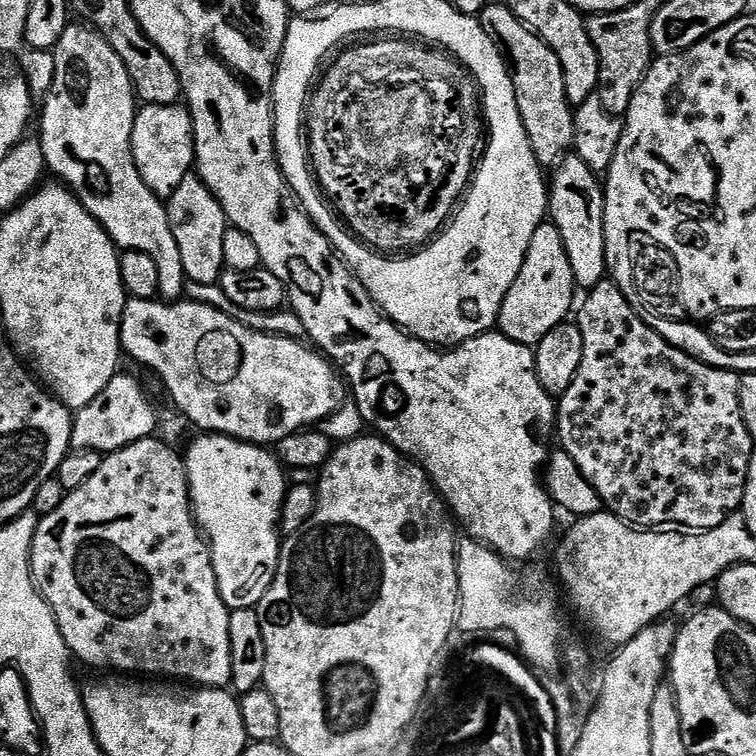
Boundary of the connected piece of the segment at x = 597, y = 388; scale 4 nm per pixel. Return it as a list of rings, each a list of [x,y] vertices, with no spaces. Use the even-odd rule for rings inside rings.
[[[601,282],[585,296],[588,297],[585,298],[578,317],[582,330],[581,365],[578,366],[573,384],[558,400],[558,440],[564,443],[561,444],[563,451],[568,452],[570,458],[574,458],[578,470],[603,500],[603,507],[641,530],[660,530],[665,526],[679,526],[684,530],[707,530],[726,522],[728,516],[737,515],[744,503],[750,458],[754,455],[754,439],[747,432],[742,406],[739,404],[740,376],[730,368],[713,368],[711,364],[675,348],[669,340],[662,338],[651,326],[642,322],[634,306],[630,306],[630,302],[614,282]]]

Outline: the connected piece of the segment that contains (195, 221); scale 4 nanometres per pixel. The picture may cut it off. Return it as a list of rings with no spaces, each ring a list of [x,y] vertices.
[[[189,174],[182,186],[167,197],[168,221],[178,242],[178,254],[182,254],[184,275],[194,284],[215,284],[226,270],[223,260],[223,236],[229,230],[229,223],[224,218],[224,208],[216,196],[208,189],[199,175]]]

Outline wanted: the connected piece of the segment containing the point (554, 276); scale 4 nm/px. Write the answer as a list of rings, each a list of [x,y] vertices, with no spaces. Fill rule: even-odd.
[[[551,222],[539,224],[534,230],[534,238],[530,238],[530,246],[526,250],[526,258],[518,270],[518,278],[510,286],[506,298],[500,307],[498,331],[503,336],[519,344],[536,346],[550,330],[565,323],[569,319],[568,311],[572,308],[572,299],[578,293],[578,285],[574,278],[574,270],[570,270],[570,258],[566,254],[566,242],[562,242],[562,234],[558,226]]]

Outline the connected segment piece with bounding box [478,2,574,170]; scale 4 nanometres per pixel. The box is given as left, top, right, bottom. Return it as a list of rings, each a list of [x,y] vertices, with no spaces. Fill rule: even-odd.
[[[503,2],[488,3],[478,19],[486,34],[500,49],[511,71],[522,126],[530,138],[536,161],[541,169],[555,169],[574,148],[574,105],[566,98],[562,62],[558,62],[554,50],[550,50],[550,46],[546,46],[540,36],[531,32]]]

